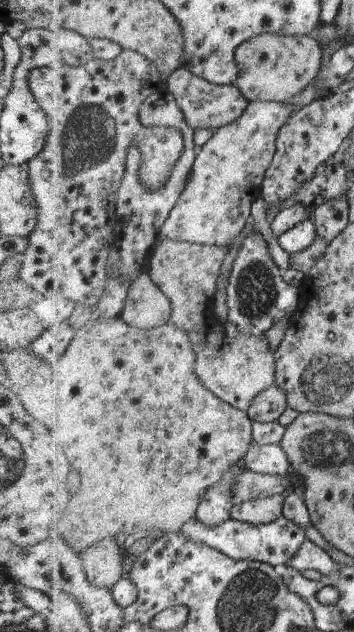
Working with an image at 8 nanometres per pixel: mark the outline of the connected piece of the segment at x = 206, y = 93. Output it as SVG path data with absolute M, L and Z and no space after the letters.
M181 67L173 72L166 88L175 97L180 105L186 120L194 127L195 131L206 128L207 130L221 129L232 121L237 121L246 111L248 102L243 92L234 84L216 84L205 78L195 75L189 68Z

